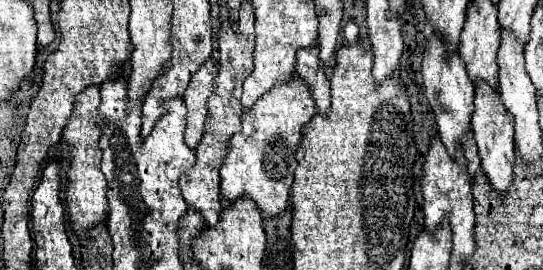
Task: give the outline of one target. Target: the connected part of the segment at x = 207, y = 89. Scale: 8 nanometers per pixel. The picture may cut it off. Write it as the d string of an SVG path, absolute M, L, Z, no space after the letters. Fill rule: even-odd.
M209 58L191 78L191 84L185 92L185 106L187 106L187 128L185 128L185 144L195 150L199 140L203 138L205 122L207 122L207 98L211 98L215 74L219 72L219 66Z

